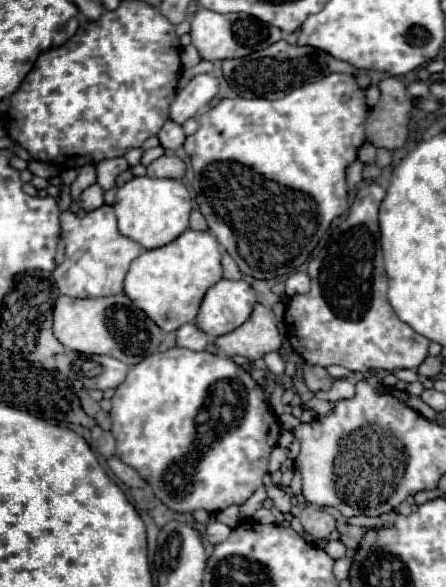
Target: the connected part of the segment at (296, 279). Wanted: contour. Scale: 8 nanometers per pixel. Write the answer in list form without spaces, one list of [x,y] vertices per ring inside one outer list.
[[[296,272],[286,280],[286,294],[292,298],[296,294],[306,294],[310,290],[310,278],[306,272]]]

